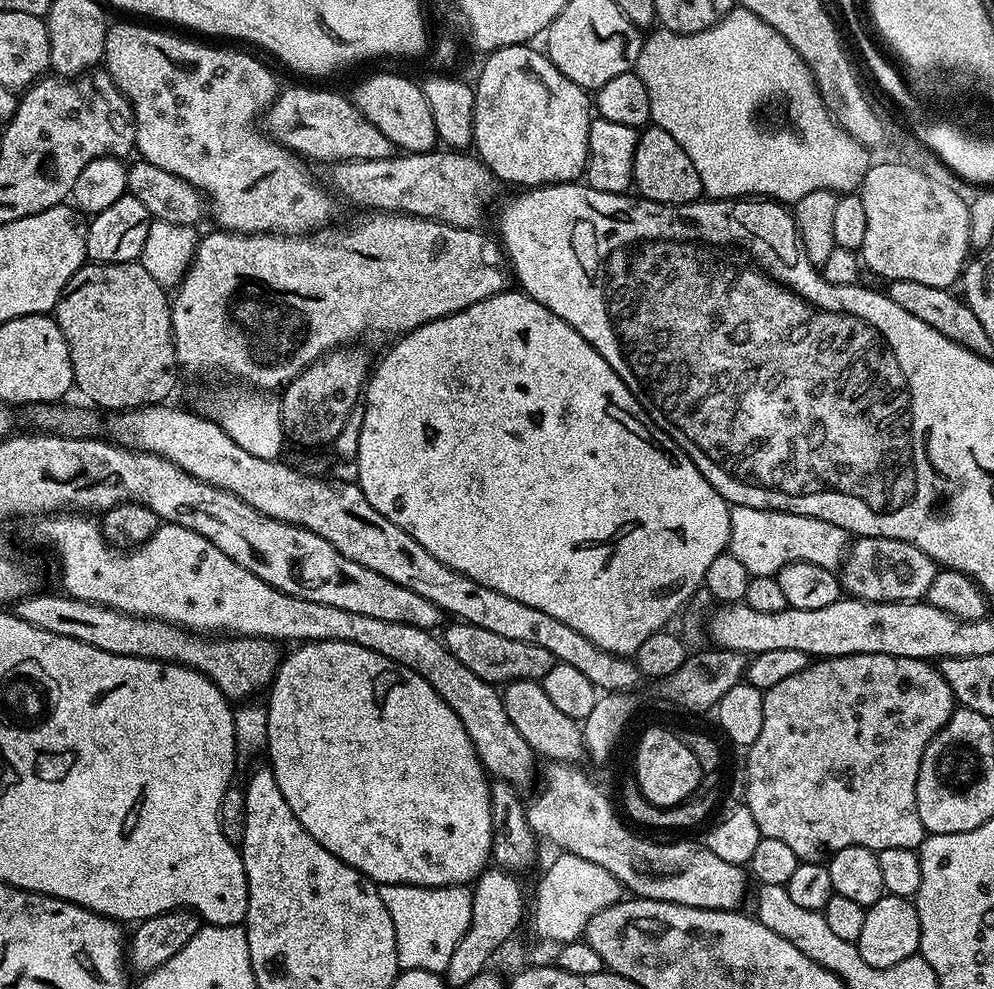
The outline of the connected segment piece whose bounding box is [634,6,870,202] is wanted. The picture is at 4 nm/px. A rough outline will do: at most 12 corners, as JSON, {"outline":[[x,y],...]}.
{"outline":[[734,6],[653,31],[651,123],[714,200],[848,194],[869,149],[827,108],[738,112],[738,64],[782,38]]}

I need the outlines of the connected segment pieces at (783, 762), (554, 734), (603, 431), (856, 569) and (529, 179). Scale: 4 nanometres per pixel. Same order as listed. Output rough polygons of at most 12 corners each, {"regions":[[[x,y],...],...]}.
{"regions":[[[817,659],[764,692],[746,806],[802,862],[919,849],[935,663]],[[509,680],[504,709],[537,757],[585,759],[583,727],[541,681]],[[519,290],[371,369],[366,502],[631,657],[732,508]],[[861,536],[838,569],[870,602],[923,601],[935,560],[905,540]],[[541,49],[487,53],[472,144],[497,181],[579,181],[589,93]]]}

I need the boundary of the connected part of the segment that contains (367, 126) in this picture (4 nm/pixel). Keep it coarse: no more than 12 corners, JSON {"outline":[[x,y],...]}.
{"outline":[[288,88],[262,128],[302,158],[381,160],[394,146],[347,95]]}

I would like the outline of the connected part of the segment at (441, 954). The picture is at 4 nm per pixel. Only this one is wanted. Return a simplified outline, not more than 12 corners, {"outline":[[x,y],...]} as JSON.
{"outline":[[379,885],[404,968],[443,973],[472,921],[467,887]]}

